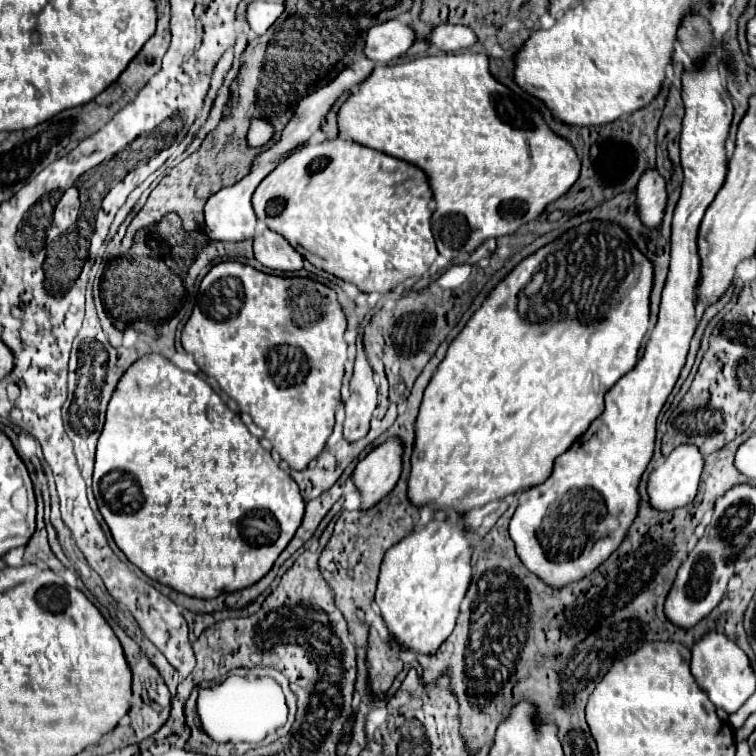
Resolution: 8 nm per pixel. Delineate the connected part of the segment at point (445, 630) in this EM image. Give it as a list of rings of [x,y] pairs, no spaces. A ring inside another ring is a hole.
[[[431,519],[421,531],[407,535],[401,543],[397,543],[397,547],[391,547],[383,559],[381,565],[381,573],[379,573],[379,585],[377,585],[377,593],[375,593],[375,601],[381,609],[381,617],[387,625],[389,637],[413,651],[413,653],[421,653],[421,655],[433,655],[443,641],[451,635],[451,631],[455,629],[455,621],[459,615],[459,605],[461,599],[465,597],[469,579],[471,579],[471,543],[465,537],[465,525],[461,521],[453,523],[449,519]]]

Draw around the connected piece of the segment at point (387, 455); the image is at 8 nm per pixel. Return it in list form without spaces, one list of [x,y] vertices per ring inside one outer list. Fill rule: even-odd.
[[[391,437],[357,463],[353,485],[361,493],[361,509],[375,507],[395,487],[401,475],[401,451],[401,441]]]

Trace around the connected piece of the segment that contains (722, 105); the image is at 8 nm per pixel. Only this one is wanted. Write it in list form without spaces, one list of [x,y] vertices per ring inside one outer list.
[[[709,63],[705,71],[683,73],[683,103],[685,103],[685,117],[683,117],[683,131],[681,131],[681,165],[683,165],[683,185],[681,197],[675,207],[673,215],[673,233],[671,233],[671,267],[667,275],[667,283],[663,287],[663,299],[659,307],[657,325],[647,341],[643,357],[637,361],[633,371],[619,379],[617,385],[605,395],[605,411],[597,417],[587,433],[583,433],[563,455],[555,459],[553,473],[543,485],[535,485],[519,493],[519,507],[509,523],[509,535],[515,543],[515,551],[523,565],[533,571],[545,585],[559,589],[581,581],[589,573],[593,573],[625,539],[631,523],[639,511],[639,483],[641,475],[645,473],[655,447],[655,425],[657,417],[673,391],[673,385],[681,373],[685,363],[689,341],[697,327],[697,309],[693,307],[693,287],[697,285],[697,231],[703,219],[703,213],[715,199],[717,191],[725,183],[727,175],[727,137],[729,127],[733,121],[733,103],[723,85],[721,71]]]

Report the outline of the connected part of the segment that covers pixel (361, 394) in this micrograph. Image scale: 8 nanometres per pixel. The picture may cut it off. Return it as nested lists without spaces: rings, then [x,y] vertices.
[[[361,347],[357,351],[353,377],[355,387],[351,387],[351,397],[345,403],[347,417],[343,423],[343,437],[347,441],[359,441],[369,433],[369,421],[377,407],[377,385]]]

